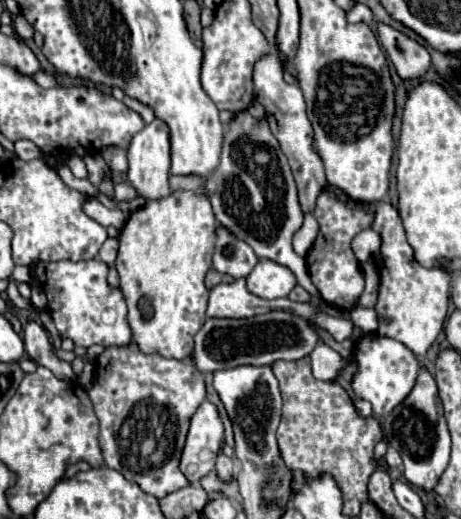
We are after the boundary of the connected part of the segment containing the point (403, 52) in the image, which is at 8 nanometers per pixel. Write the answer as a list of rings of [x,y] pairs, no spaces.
[[[378,23],[378,37],[380,37],[380,45],[388,53],[402,81],[418,79],[428,71],[430,55],[422,45],[418,45],[410,37],[398,33],[396,29],[384,23]]]

